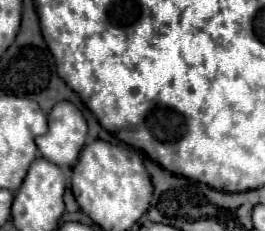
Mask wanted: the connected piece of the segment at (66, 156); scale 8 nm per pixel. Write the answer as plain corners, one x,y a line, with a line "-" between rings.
62,101
48,115
48,131
36,137
36,145
44,159
62,165
76,165
86,143
86,119
76,105

